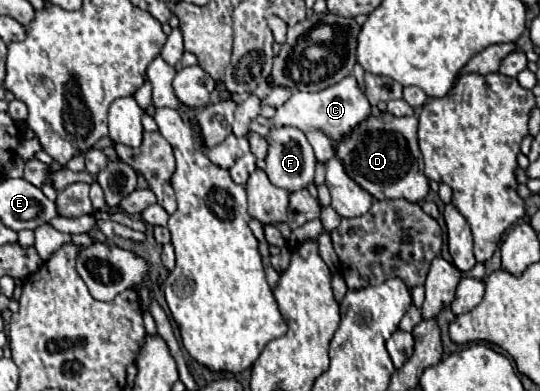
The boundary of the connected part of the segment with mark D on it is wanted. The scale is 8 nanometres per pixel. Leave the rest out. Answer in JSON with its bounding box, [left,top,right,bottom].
[337,113,429,203]

